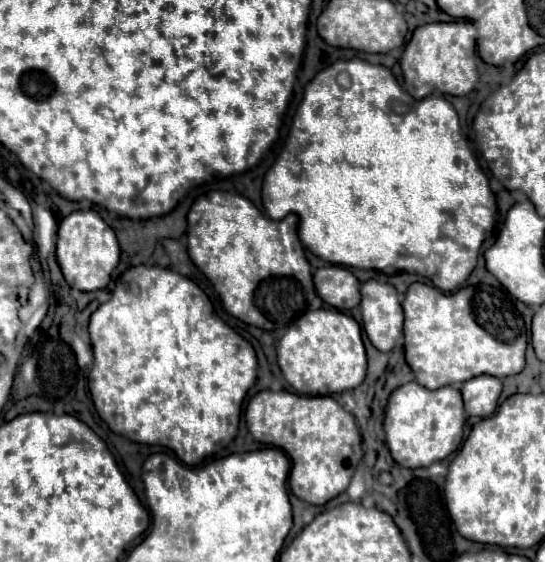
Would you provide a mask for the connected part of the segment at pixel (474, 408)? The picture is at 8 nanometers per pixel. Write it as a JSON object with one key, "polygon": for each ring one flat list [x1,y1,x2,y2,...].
{"polygon":[[479,375,463,383,461,395,465,401,465,411,475,417,489,417,497,409,497,399,501,395,501,379,493,375]]}

